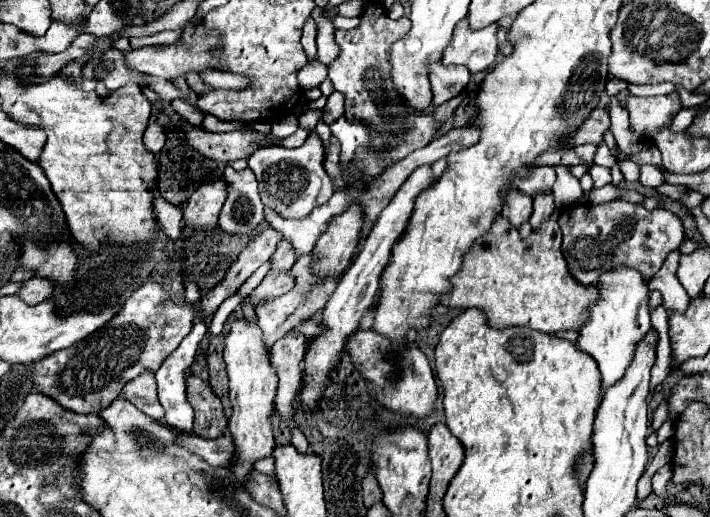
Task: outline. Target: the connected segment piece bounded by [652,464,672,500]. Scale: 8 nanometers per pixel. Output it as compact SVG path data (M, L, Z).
M670 464L662 466L660 472L656 472L652 476L652 488L658 496L662 496L666 500L666 494L664 494L664 488L666 488L667 483L672 477L672 466Z

